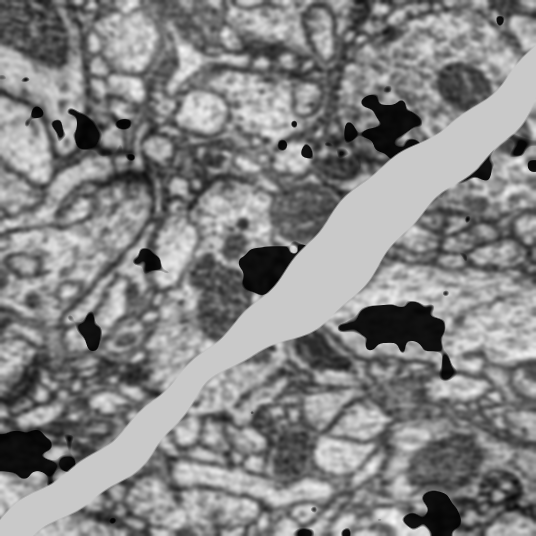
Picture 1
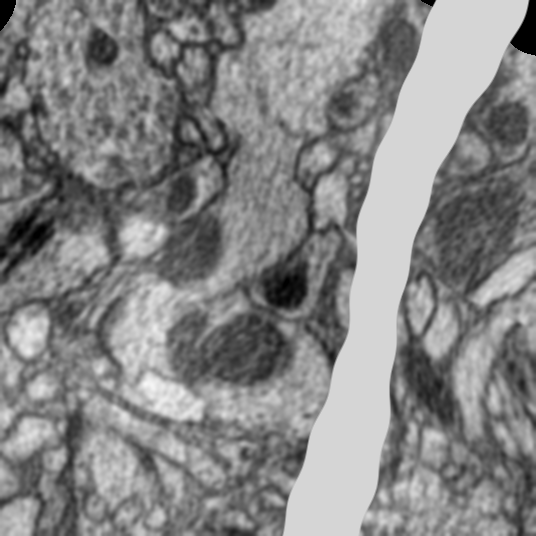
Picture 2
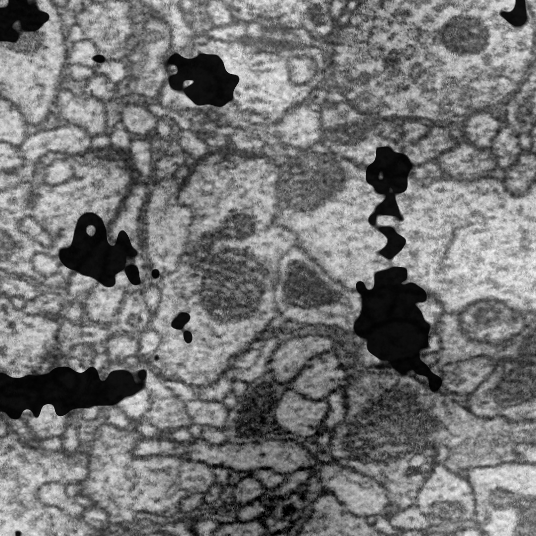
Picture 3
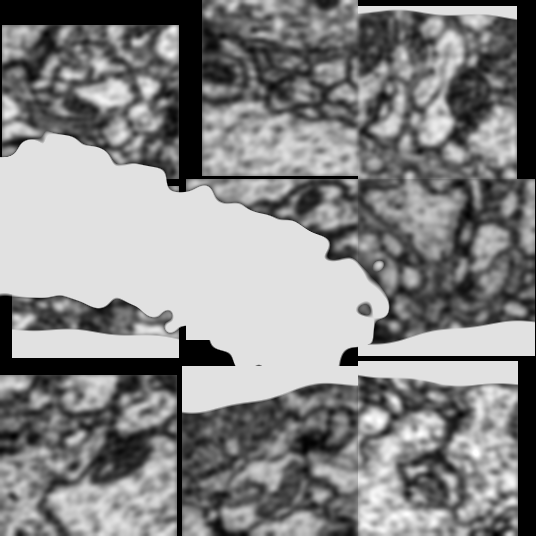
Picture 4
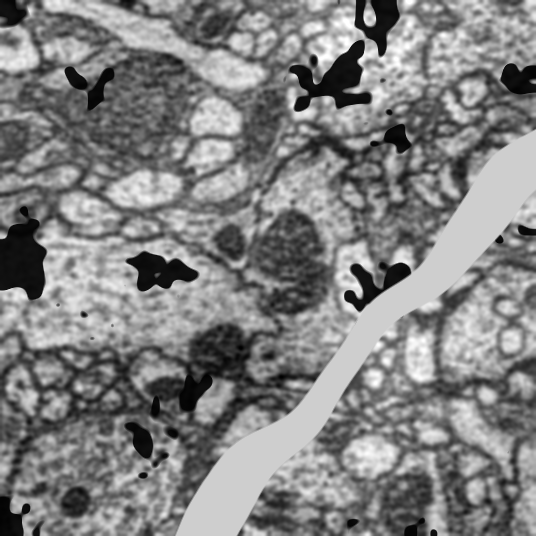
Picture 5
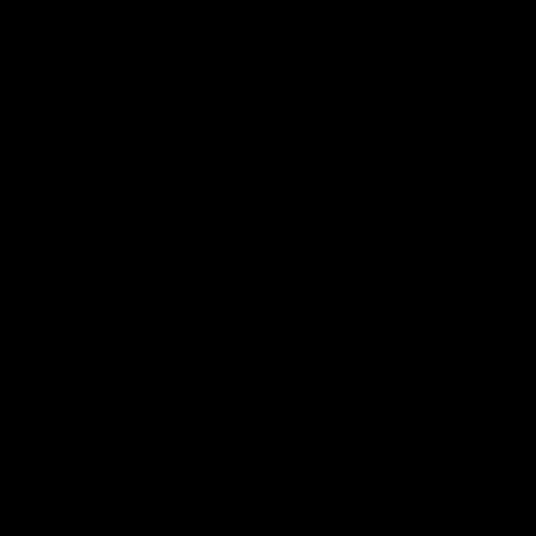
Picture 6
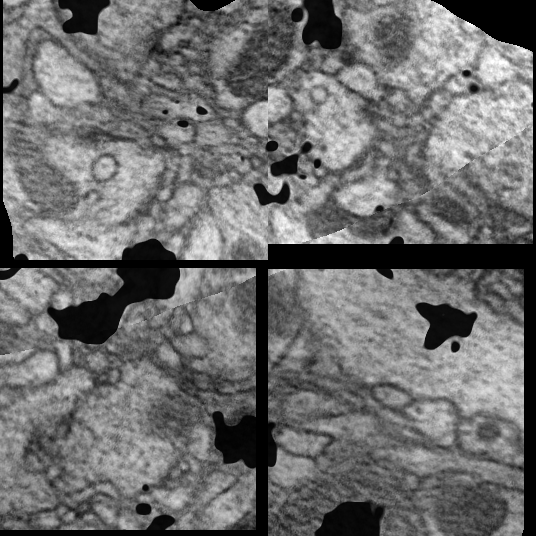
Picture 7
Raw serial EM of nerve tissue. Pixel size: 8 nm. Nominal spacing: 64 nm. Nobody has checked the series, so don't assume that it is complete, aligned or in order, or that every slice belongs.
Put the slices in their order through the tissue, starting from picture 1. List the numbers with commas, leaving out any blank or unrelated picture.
1, 3, 2, 5, 7, 4

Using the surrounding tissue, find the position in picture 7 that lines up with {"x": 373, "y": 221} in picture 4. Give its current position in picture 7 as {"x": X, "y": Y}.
{"x": 50, "y": 246}

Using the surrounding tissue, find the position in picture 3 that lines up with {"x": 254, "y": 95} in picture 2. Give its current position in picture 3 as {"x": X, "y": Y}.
{"x": 465, "y": 222}

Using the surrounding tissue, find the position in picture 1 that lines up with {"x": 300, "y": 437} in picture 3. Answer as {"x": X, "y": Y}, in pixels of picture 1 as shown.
{"x": 341, "y": 475}

